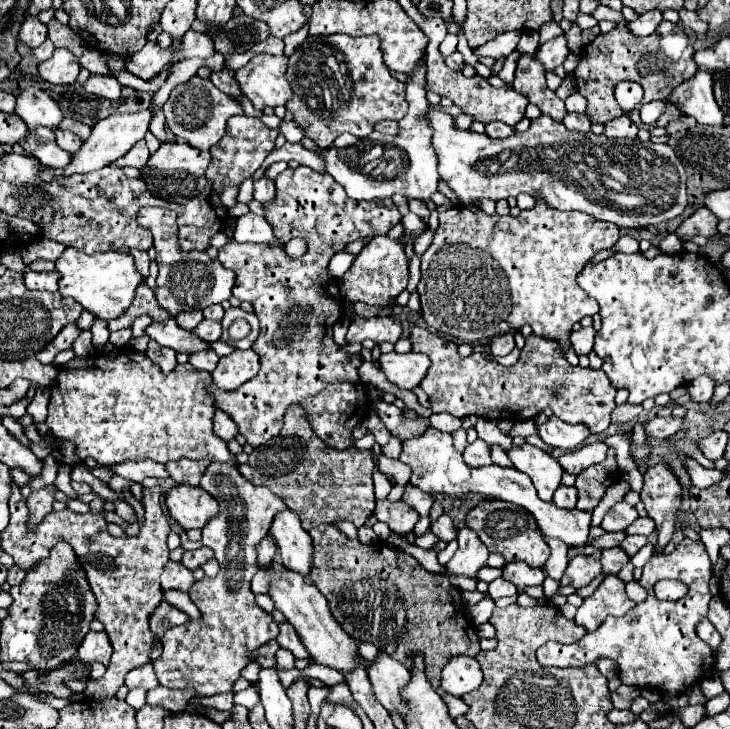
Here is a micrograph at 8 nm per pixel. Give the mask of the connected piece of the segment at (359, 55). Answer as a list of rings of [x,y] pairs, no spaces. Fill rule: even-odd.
[[[331,34],[331,36],[307,36],[303,44],[299,44],[289,60],[287,80],[291,82],[293,96],[287,100],[287,110],[293,112],[293,120],[303,126],[307,136],[319,146],[329,148],[337,136],[343,132],[351,132],[359,138],[365,138],[373,132],[373,126],[381,120],[401,120],[407,112],[405,102],[405,84],[395,80],[389,68],[383,62],[379,50],[377,36],[351,38],[347,34]]]

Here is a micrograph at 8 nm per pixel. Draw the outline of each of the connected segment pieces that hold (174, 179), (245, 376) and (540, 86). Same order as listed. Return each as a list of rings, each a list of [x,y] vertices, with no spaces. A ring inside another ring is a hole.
[[[165,142],[161,144],[161,148],[151,154],[147,168],[143,168],[143,180],[147,182],[149,190],[163,200],[169,202],[177,202],[177,204],[187,204],[191,198],[199,196],[201,190],[207,184],[207,176],[205,170],[211,164],[211,154],[197,150],[185,142]]]
[[[233,350],[221,358],[217,368],[211,372],[213,382],[219,390],[231,392],[251,380],[259,372],[259,356],[253,350]]]
[[[521,54],[519,62],[517,62],[513,88],[517,92],[523,92],[529,98],[529,102],[535,104],[545,116],[551,116],[553,120],[565,118],[567,110],[565,110],[564,101],[553,90],[547,88],[545,68],[533,56]]]

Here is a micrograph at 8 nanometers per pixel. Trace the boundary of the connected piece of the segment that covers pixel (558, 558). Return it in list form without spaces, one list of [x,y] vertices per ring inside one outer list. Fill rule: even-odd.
[[[545,538],[545,542],[551,548],[551,556],[549,556],[547,564],[545,564],[545,574],[555,578],[555,580],[559,580],[563,576],[565,568],[567,568],[567,548],[569,546],[563,544],[557,538]]]

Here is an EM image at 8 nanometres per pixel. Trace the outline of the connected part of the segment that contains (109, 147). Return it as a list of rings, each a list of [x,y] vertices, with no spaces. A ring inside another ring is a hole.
[[[141,110],[141,112],[135,112],[135,114],[111,114],[109,118],[105,118],[105,120],[101,120],[99,124],[93,126],[91,136],[83,142],[83,146],[81,146],[75,154],[71,154],[69,166],[57,168],[57,170],[41,168],[39,180],[41,180],[41,182],[51,182],[51,180],[61,178],[61,176],[69,178],[69,176],[73,176],[73,174],[87,174],[87,172],[99,170],[99,168],[103,168],[103,166],[109,166],[109,164],[115,162],[117,158],[125,156],[125,154],[133,148],[133,144],[145,136],[145,132],[149,130],[149,120],[151,120],[149,110]]]

